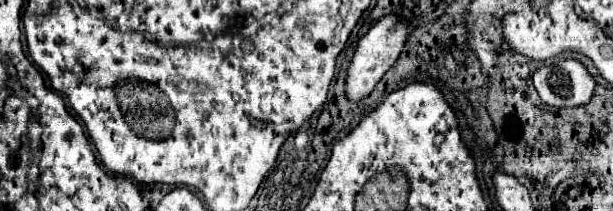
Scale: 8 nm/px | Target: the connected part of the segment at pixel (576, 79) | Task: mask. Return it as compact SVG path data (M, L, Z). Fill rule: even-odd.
M562 59L558 67L540 67L532 75L540 99L550 107L586 105L594 91L594 77L576 59Z

